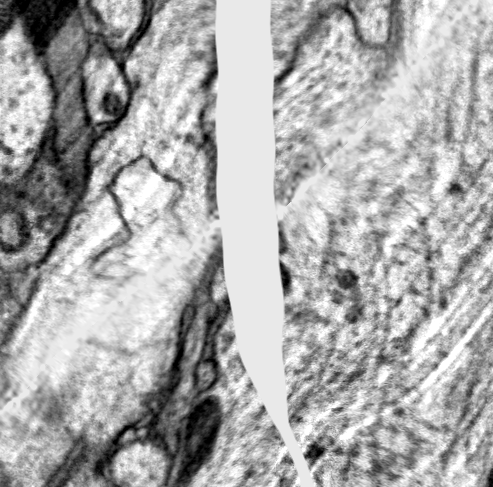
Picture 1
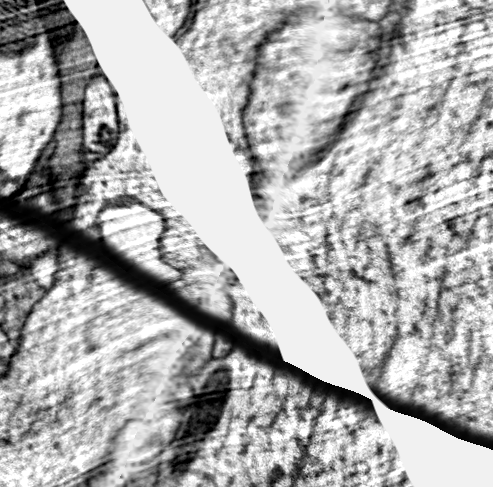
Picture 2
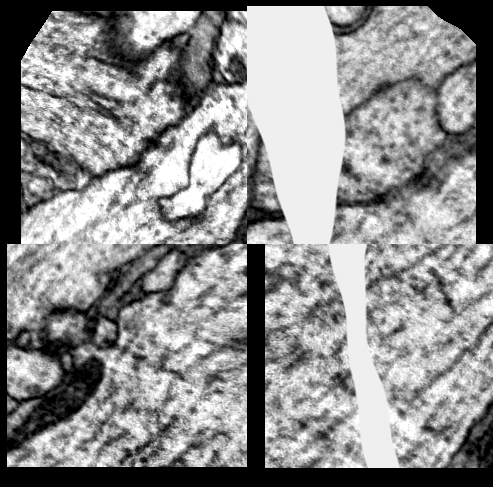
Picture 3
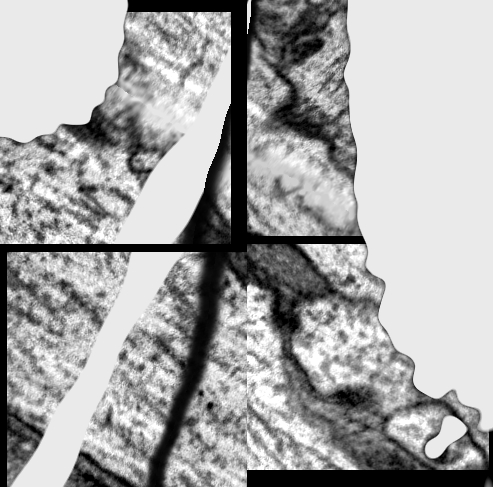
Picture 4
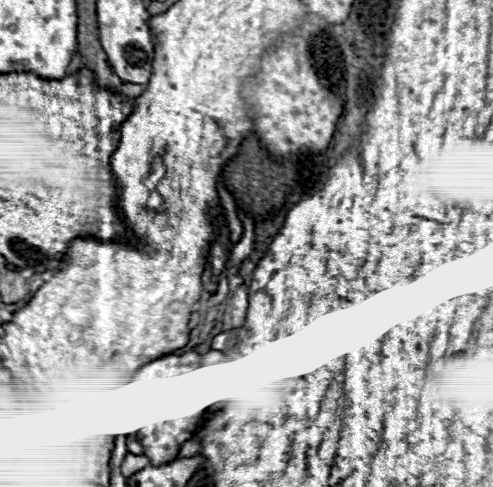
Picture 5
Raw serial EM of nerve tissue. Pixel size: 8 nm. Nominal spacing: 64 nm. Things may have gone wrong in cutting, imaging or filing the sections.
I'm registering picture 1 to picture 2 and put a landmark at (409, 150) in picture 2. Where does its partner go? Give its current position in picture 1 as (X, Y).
(439, 140)

